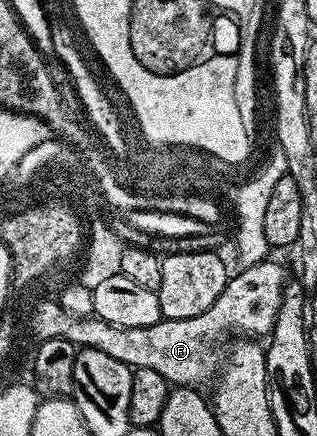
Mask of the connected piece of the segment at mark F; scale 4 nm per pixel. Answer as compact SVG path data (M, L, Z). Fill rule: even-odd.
M270 257L246 266L242 272L231 275L226 280L224 293L216 297L216 301L204 313L187 319L164 319L156 325L144 325L144 329L124 329L120 325L110 325L108 321L97 317L78 318L64 310L58 301L42 303L34 311L34 331L39 340L44 339L67 339L79 348L95 347L102 353L108 353L108 357L116 357L124 365L131 369L152 369L160 373L167 383L174 387L192 387L195 389L205 388L205 383L215 378L220 367L220 355L218 359L218 338L226 335L229 331L239 331L242 337L266 337L276 325L276 315L280 313L280 301L282 291L286 288L288 276L286 271L278 263L273 263Z

